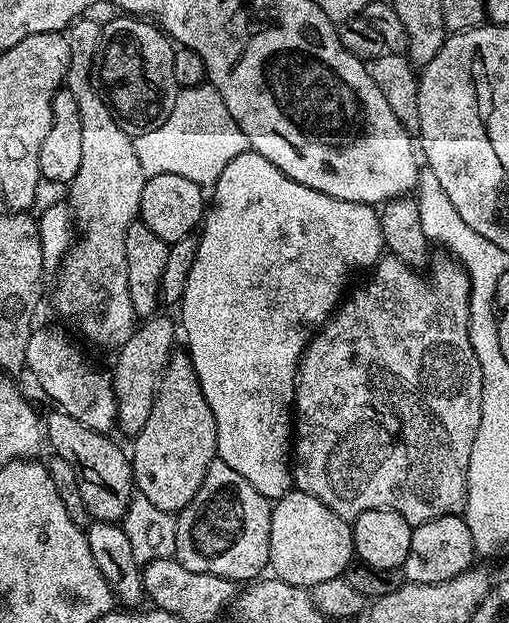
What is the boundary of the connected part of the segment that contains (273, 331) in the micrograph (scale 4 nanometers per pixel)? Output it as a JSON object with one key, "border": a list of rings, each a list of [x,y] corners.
{"border":[[[251,149],[234,157],[230,164],[226,165],[212,190],[214,195],[212,197],[211,194],[208,212],[202,224],[204,236],[202,234],[199,236],[194,269],[190,269],[190,281],[186,281],[186,293],[178,304],[180,310],[178,323],[182,328],[183,342],[184,339],[188,342],[186,353],[191,357],[194,373],[202,385],[206,405],[210,405],[214,413],[217,456],[222,461],[226,461],[226,465],[230,465],[234,473],[242,473],[242,477],[246,477],[246,481],[250,481],[250,485],[254,485],[254,489],[258,489],[258,493],[262,493],[264,499],[275,501],[287,495],[294,487],[294,404],[296,374],[300,368],[300,359],[304,355],[304,350],[308,348],[309,339],[317,329],[323,328],[332,318],[342,296],[349,290],[348,278],[355,271],[367,272],[375,267],[385,254],[380,211],[373,204],[341,201],[336,197],[330,197],[329,194],[310,189],[304,183],[295,182],[282,174],[272,162],[267,161],[266,157]]]}

